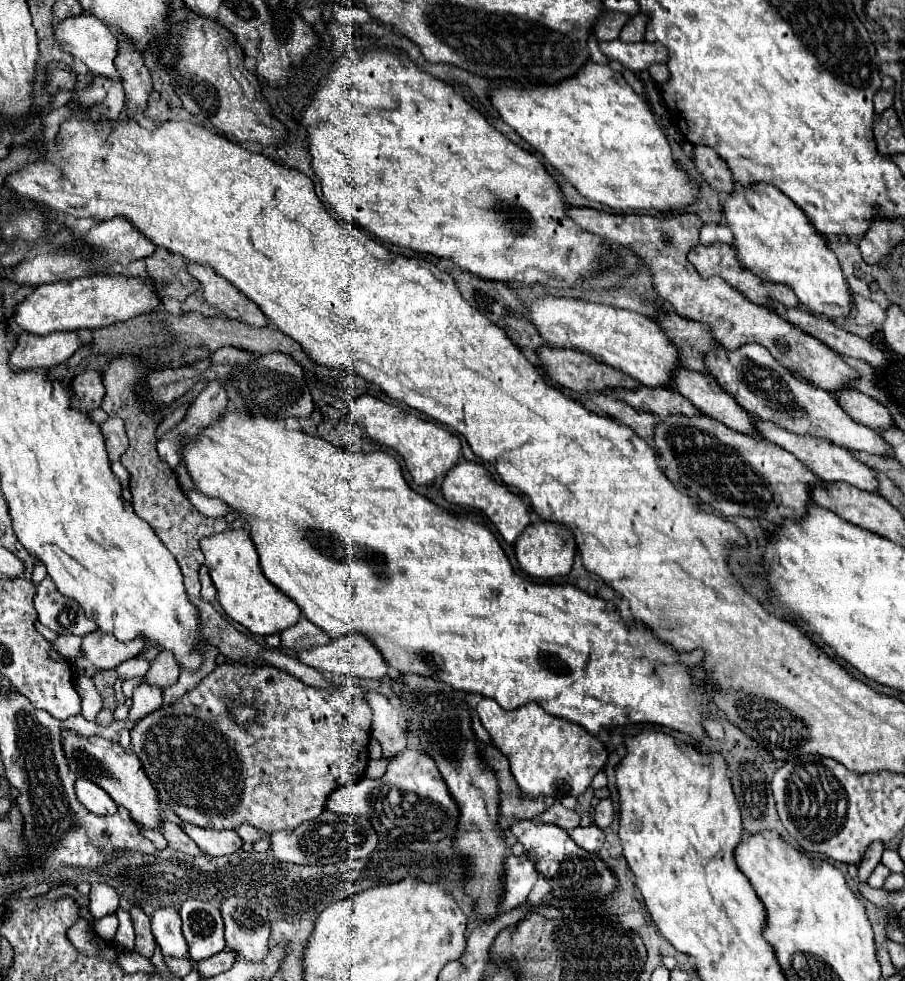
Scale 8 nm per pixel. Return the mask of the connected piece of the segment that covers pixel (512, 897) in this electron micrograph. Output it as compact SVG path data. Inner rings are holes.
M510 856L506 860L506 894L500 904L500 912L508 912L510 908L522 906L538 878L538 870L534 862L522 856Z

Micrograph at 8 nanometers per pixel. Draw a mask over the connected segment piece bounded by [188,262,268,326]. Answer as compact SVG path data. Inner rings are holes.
M188 264L188 272L198 278L204 290L204 298L208 304L218 308L224 316L236 318L248 326L268 326L266 316L248 296L244 296L236 286L232 286L226 278L218 276L210 266Z

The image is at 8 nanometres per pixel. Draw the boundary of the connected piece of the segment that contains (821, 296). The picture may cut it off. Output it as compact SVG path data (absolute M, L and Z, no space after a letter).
M770 184L754 188L738 186L724 202L724 224L734 232L734 248L744 268L768 282L784 282L792 286L798 300L812 312L824 314L828 320L850 316L854 298L838 258L830 252L824 236L806 222L800 208Z

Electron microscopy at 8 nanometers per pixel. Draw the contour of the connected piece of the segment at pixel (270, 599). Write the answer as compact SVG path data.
M230 528L222 534L202 538L200 550L206 558L204 564L210 570L210 578L218 590L218 602L232 620L260 636L278 634L298 622L300 608L264 576L258 564L254 542L244 528Z

